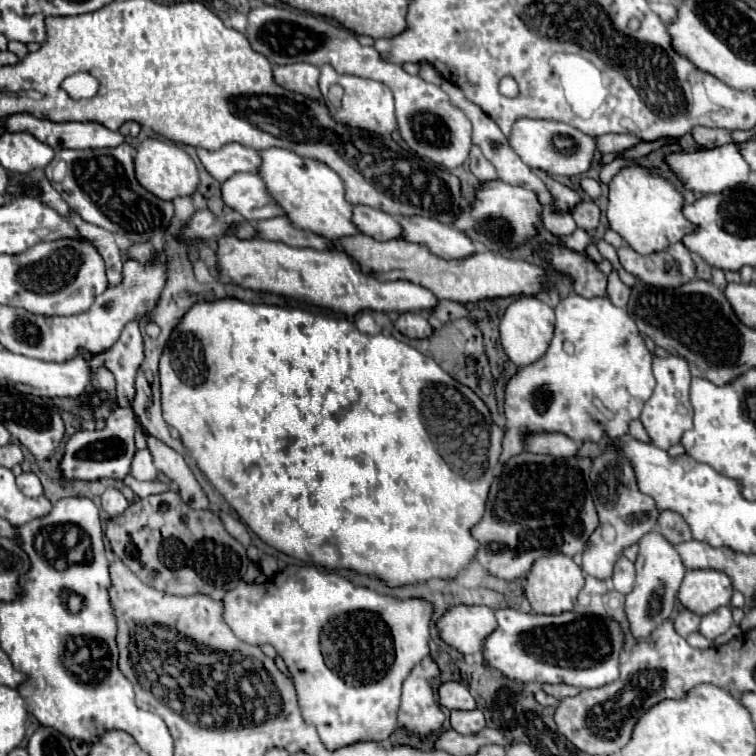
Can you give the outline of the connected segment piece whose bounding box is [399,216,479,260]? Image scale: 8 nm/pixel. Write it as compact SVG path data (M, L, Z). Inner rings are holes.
M401 216L403 236L407 242L425 244L431 254L437 254L445 260L465 260L469 254L475 254L479 246L455 226L445 226L433 218L421 216Z

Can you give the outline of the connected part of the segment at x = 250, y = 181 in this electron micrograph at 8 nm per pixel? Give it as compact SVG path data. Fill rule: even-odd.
M235 174L227 182L223 182L221 192L225 204L241 212L247 222L285 216L283 208L271 198L265 182L257 174Z

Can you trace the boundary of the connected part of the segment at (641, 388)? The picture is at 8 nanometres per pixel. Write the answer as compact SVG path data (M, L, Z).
M569 294L565 300L559 302L559 306L555 308L555 316L557 316L557 322L555 322L555 336L551 340L551 346L547 350L547 354L537 360L535 364L531 366L525 366L521 368L513 378L511 382L507 384L507 390L505 390L505 416L507 416L507 434L503 438L503 454L501 454L501 462L509 460L511 456L523 452L523 434L525 432L563 432L567 434L569 438L573 438L575 442L583 442L583 440L599 440L603 432L607 432L611 438L617 438L617 436L623 436L627 434L627 428L629 428L629 422L633 418L639 418L641 410L643 410L643 404L649 400L649 396L653 394L653 388L655 388L655 378L653 378L653 372L651 372L651 352L645 348L645 342L643 342L643 336L639 334L635 322L629 318L629 314L625 312L625 308L617 308L609 302L609 298L583 298L579 294Z

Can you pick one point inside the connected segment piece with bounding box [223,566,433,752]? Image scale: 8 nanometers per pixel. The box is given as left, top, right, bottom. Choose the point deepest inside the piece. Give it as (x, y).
(356, 700)

